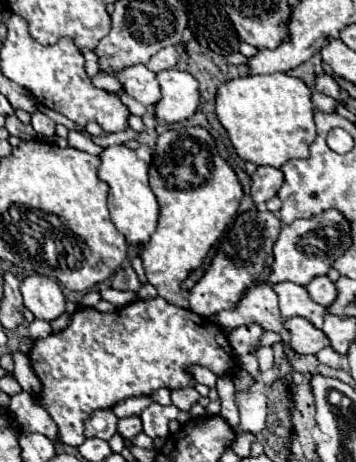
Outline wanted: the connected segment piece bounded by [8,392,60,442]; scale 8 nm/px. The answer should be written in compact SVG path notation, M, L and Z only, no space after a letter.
M20 392L20 394L12 396L8 410L18 420L20 428L24 432L38 432L38 434L48 436L48 440L52 440L52 442L60 442L58 440L58 426L54 424L50 414L34 402L32 394Z

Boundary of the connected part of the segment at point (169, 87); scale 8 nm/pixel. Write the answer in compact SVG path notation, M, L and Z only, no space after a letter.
M162 70L156 74L162 100L154 106L156 120L160 124L176 124L190 118L200 104L198 80L186 70Z

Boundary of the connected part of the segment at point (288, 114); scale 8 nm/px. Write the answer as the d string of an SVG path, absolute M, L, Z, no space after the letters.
M258 74L234 78L218 88L216 114L230 134L240 158L258 166L282 168L292 158L308 158L310 144L316 140L312 88L288 74Z

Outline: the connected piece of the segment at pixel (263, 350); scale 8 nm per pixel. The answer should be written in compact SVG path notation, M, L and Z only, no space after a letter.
M260 346L256 356L258 356L258 362L260 362L260 370L262 370L262 372L270 370L270 364L274 364L274 352L272 352L272 346Z

